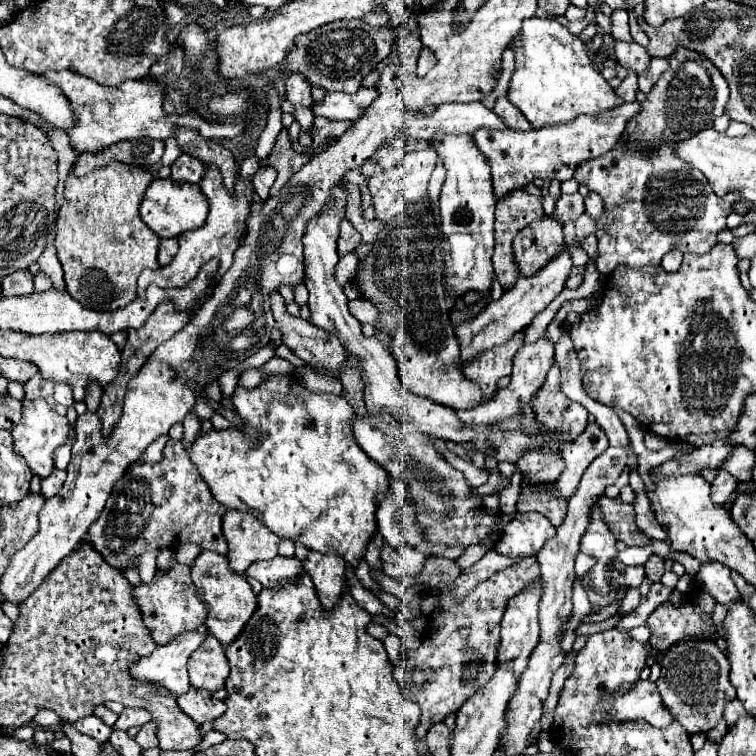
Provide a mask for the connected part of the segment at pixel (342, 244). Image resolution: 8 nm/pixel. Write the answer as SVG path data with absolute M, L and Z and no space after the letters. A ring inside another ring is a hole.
M349 220L341 222L341 234L339 234L339 256L345 256L353 252L361 244L361 234L353 228Z

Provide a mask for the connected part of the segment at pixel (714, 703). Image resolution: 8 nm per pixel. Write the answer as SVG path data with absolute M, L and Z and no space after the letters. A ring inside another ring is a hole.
M685 638L663 654L663 674L655 682L657 692L669 714L689 732L709 732L723 716L723 708L735 698L735 690L729 682L727 656L717 648L713 638Z

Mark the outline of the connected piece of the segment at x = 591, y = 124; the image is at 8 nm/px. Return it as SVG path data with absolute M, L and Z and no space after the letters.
M637 102L621 104L595 116L581 114L569 124L543 126L529 132L519 132L511 128L505 130L481 128L473 134L473 140L477 142L477 148L489 158L495 198L503 198L511 190L525 186L535 178L541 178L545 184L549 184L553 178L559 182L573 178L573 170L577 168L579 162L583 162L585 158L601 156L615 146L615 142L625 130L625 122L633 114L637 114Z

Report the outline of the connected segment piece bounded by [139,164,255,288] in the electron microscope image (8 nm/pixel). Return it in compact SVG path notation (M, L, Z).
M205 164L205 178L201 180L201 190L203 194L209 198L209 218L205 222L205 226L191 230L191 232L183 232L177 242L179 242L179 252L173 258L173 262L165 268L157 268L149 274L149 270L143 270L139 280L145 280L145 286L155 284L159 288L185 288L189 282L193 282L201 270L203 264L207 264L209 260L219 260L219 270L213 276L215 280L219 280L233 264L233 254L239 248L241 236L247 230L247 218L251 216L251 206L253 206L253 194L255 194L255 186L253 186L253 178L241 178L239 172L235 176L235 188L233 192L229 192L223 184L223 176L221 170L213 164Z

